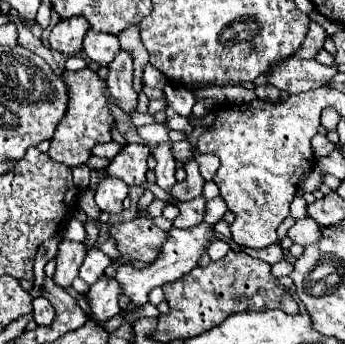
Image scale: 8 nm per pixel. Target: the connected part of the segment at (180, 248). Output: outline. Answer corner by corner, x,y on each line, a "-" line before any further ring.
199,224
195,228
187,228
187,230
179,230
179,228
171,228
167,232
167,244
163,244
163,252
159,254
159,260
155,260
149,268
133,268
131,264
125,264
125,266
119,266
115,278
119,280
119,286
123,288
123,294
129,296
129,306
127,310
123,310
121,314
125,312
135,312
137,308
141,308
145,302
147,302
147,296
153,288
157,286
163,286
167,282
173,282
173,280
179,280
181,276
189,274
191,268
195,268
195,264
199,262
201,254
209,248
211,240
215,240
213,236
213,228
211,226
205,226
205,224

